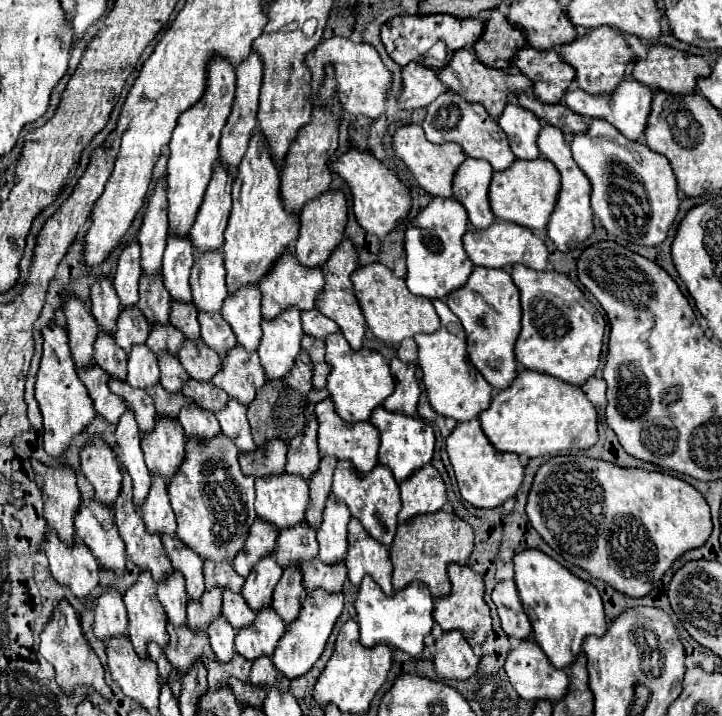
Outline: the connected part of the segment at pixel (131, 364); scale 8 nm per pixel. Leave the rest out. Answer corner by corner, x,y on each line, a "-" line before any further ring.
146,346
134,348
128,354
128,378
126,382
132,388
152,388
160,384
160,370
158,370
158,360
148,352

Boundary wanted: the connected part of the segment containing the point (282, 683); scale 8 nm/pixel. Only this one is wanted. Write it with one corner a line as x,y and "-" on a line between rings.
270,658
254,660
252,674
250,674
250,684
252,686
264,686
264,688
278,686
282,692
286,692
288,686
290,686
290,682
284,676
280,676
280,672
276,672
276,668
272,668

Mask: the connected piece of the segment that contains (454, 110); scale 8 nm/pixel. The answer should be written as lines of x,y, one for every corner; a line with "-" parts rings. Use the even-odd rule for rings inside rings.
444,92
430,106
426,106
426,118
422,122
422,128
430,142
434,142
434,144
456,142
464,148
466,156
488,160
494,170
506,170
516,160
498,122
494,118
490,118
488,112
480,104
466,102
462,96
458,96
454,92

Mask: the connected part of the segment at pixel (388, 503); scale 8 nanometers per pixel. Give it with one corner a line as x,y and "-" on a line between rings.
338,462
336,472
334,472
334,480
332,480
332,498
338,502
344,502
350,510
350,514
360,520
360,524
366,528
366,532
378,540
380,544
388,546
394,540
396,534
396,516
400,512
400,492
398,492
398,484
396,480
392,480
392,472
380,468
380,464
368,472
368,476
360,476
352,464
348,462

